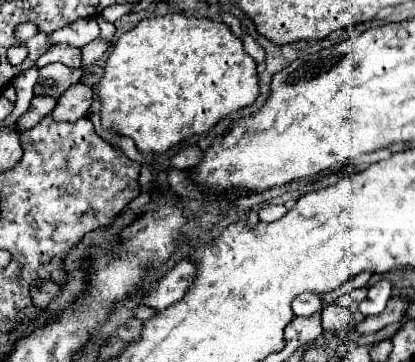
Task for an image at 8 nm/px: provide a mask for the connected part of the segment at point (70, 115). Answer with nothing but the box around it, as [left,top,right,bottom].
[51,82,93,122]

